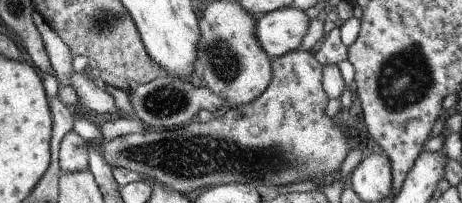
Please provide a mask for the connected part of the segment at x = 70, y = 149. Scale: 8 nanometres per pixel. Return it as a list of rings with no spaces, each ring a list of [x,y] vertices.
[[[71,130],[62,139],[59,148],[59,165],[63,173],[82,172],[89,169],[89,145]]]

